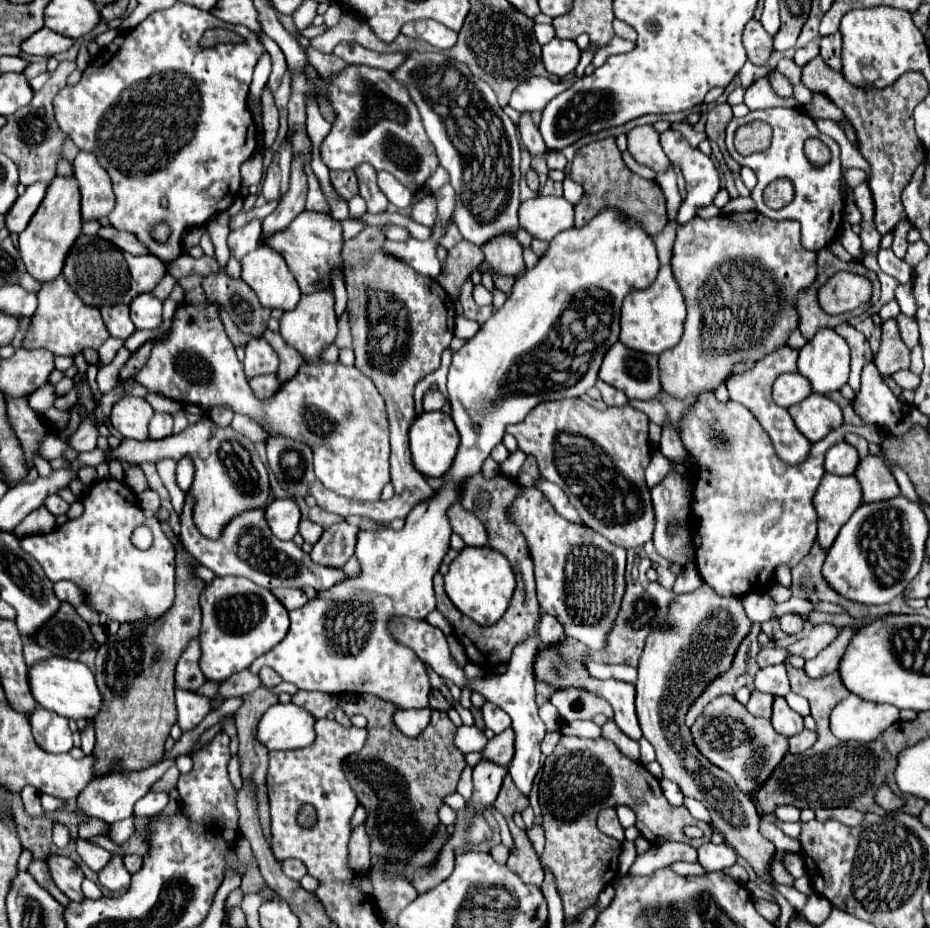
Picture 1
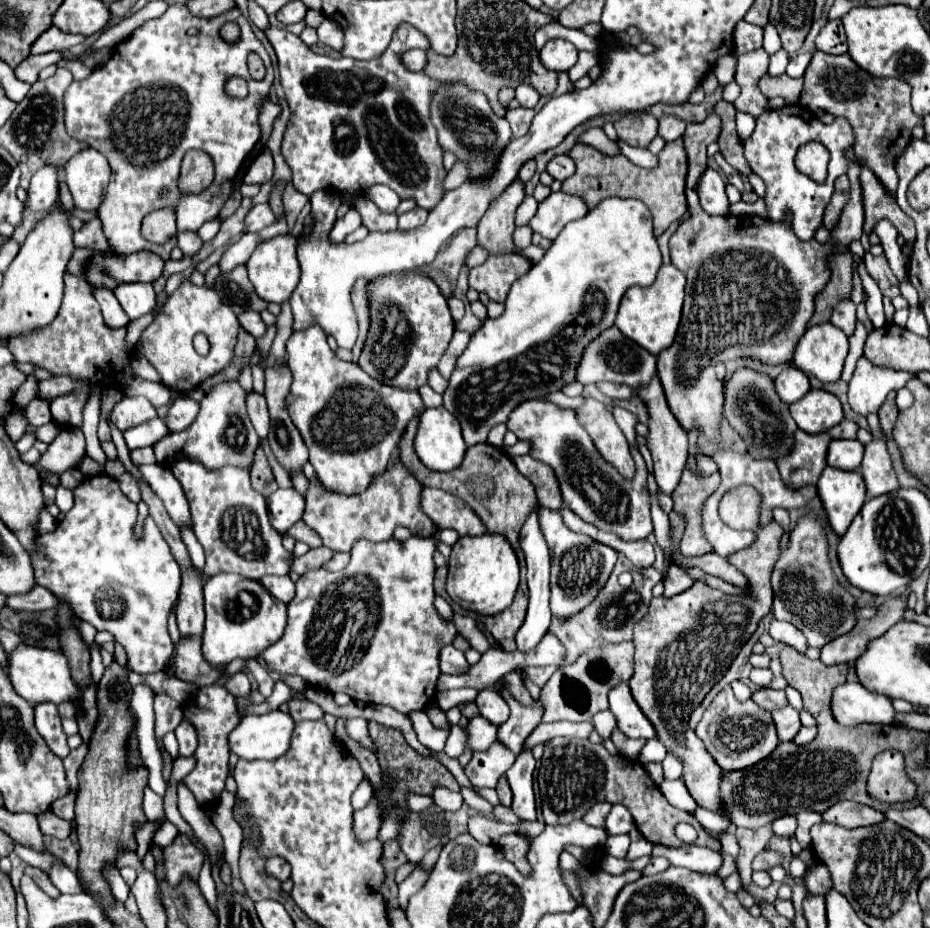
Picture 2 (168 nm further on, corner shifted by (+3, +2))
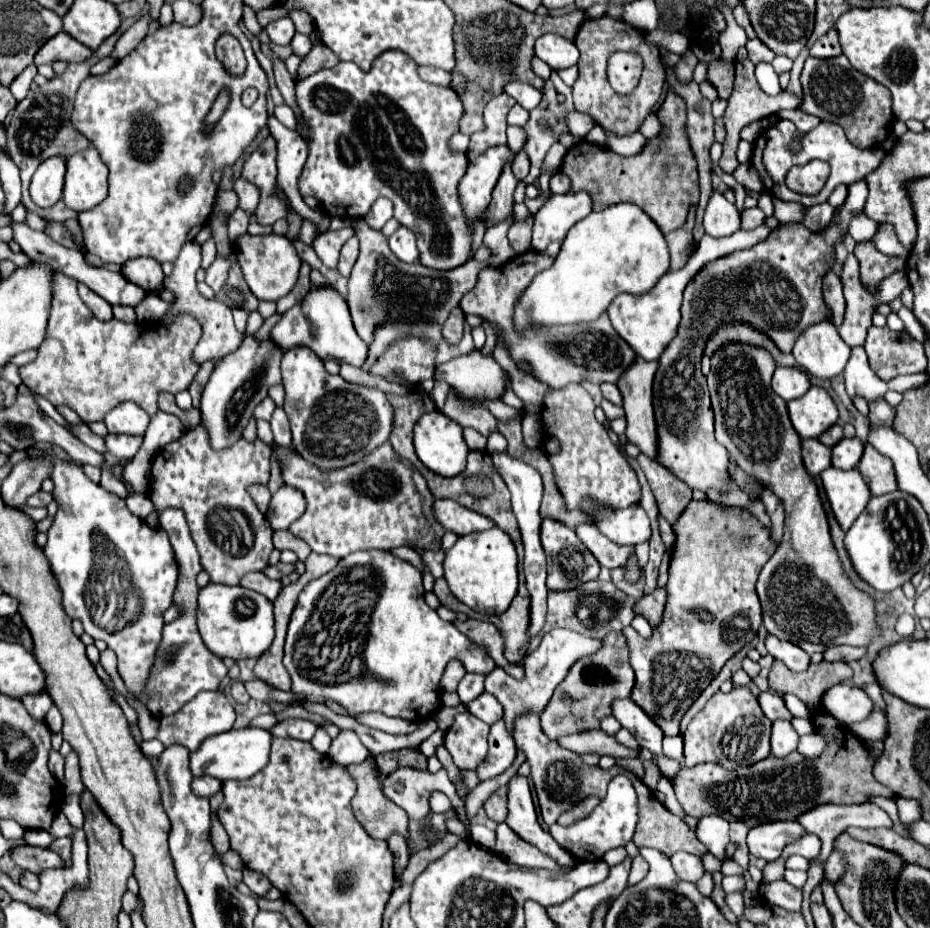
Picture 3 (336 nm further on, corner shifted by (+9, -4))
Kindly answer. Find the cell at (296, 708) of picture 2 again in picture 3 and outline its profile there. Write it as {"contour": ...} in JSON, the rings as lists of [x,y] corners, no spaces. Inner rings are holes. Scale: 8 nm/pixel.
{"contour":[[[288,718],[278,722],[270,734],[272,736],[280,736],[280,738],[296,738],[296,740],[304,740],[308,742],[316,732],[316,724],[310,720],[300,720],[300,718]]]}

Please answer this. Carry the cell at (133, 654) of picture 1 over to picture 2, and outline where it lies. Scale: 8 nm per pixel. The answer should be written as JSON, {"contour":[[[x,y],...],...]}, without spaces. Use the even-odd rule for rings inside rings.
{"contour":[[[116,658],[104,670],[98,682],[98,710],[100,718],[94,728],[94,734],[88,744],[88,754],[78,770],[78,796],[76,796],[76,832],[80,840],[80,874],[82,884],[88,894],[102,896],[112,900],[110,886],[102,878],[102,864],[106,860],[114,862],[118,848],[136,848],[134,840],[134,824],[144,822],[142,812],[142,790],[148,782],[146,766],[130,766],[128,764],[128,738],[134,730],[132,714],[128,710],[132,684],[128,682],[130,674],[128,664],[118,664]]]}

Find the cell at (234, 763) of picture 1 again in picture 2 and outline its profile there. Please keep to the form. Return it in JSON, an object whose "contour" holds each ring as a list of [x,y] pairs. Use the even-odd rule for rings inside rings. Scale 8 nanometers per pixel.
{"contour":[[[222,792],[218,810],[212,818],[214,826],[220,830],[224,838],[224,850],[226,850],[226,862],[232,870],[232,876],[240,880],[240,868],[238,868],[238,856],[240,856],[240,844],[242,844],[242,828],[232,816],[232,804],[234,804],[234,794],[232,792]]]}

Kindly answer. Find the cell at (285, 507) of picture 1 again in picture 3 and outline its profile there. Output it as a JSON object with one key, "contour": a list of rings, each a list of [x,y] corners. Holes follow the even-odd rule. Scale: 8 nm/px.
{"contour":[[[284,484],[272,496],[266,518],[274,530],[284,530],[304,514],[304,508],[306,508],[306,500],[304,500],[302,492],[298,492],[298,488]]]}

